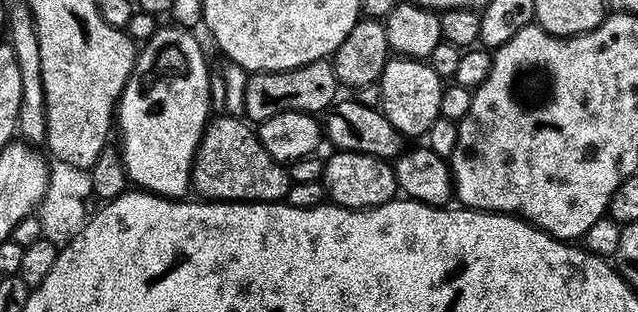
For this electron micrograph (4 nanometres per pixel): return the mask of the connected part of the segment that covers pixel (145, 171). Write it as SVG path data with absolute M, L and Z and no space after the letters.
M178 25L164 26L138 52L135 68L127 88L119 98L117 108L117 135L123 138L121 152L127 168L128 180L138 190L149 191L163 199L183 201L192 190L192 171L199 156L199 146L207 125L213 118L211 112L211 67L203 47L190 30Z

